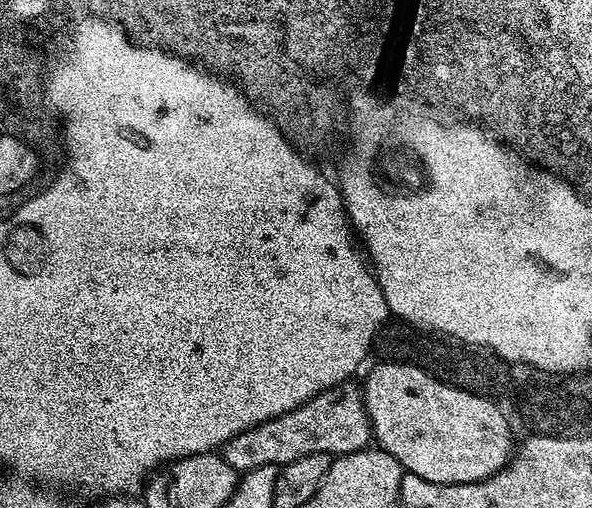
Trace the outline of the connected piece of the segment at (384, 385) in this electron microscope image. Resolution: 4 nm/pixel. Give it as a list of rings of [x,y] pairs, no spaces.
[[[378,363],[373,369],[362,389],[372,437],[377,448],[391,453],[405,472],[420,475],[420,479],[428,479],[428,483],[459,485],[483,481],[510,463],[514,453],[512,429],[505,413],[488,399],[489,396],[461,389],[418,367],[382,367]]]

